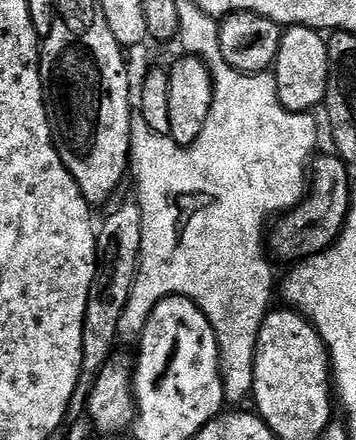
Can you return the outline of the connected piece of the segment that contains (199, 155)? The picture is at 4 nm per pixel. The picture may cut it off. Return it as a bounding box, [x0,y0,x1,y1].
[120,18,317,404]

